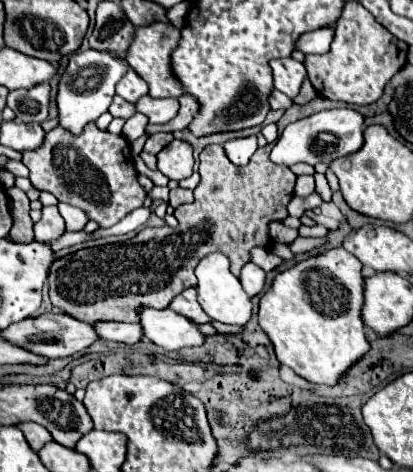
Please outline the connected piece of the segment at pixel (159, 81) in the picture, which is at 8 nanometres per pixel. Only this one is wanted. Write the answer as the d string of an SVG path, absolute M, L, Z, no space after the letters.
M152 23L136 29L134 41L126 51L126 61L150 85L152 97L182 97L186 93L184 85L174 77L172 71L172 51L178 47L178 43L180 29L176 29L170 23Z

